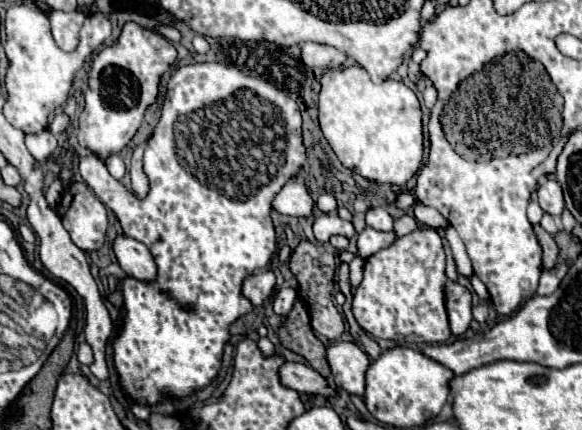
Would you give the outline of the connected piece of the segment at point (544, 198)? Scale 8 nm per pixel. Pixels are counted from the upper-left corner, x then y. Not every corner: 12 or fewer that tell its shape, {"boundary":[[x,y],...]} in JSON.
{"boundary":[[545,178],[539,182],[539,206],[553,216],[565,208],[561,186]]}

